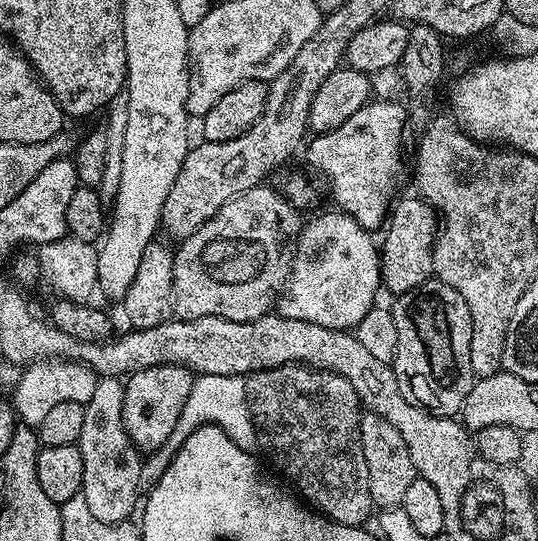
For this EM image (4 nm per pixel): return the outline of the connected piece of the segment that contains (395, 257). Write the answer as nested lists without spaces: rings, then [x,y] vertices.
[[[416,195],[411,196],[404,197],[401,201],[399,198],[391,206],[386,218],[386,228],[383,230],[384,243],[382,239],[379,246],[382,285],[385,290],[388,288],[392,295],[414,291],[414,287],[426,283],[433,276],[438,213],[427,200]]]

